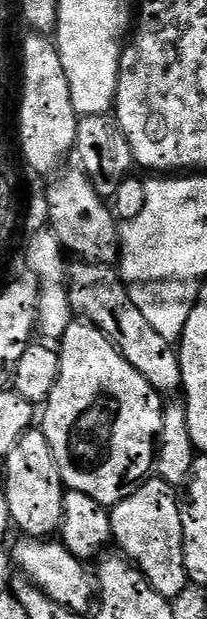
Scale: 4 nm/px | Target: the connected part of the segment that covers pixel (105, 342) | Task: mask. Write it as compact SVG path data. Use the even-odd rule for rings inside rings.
M75 319L60 341L60 374L56 378L56 386L52 386L52 394L46 400L44 411L40 416L40 430L48 438L48 446L52 446L52 454L58 463L62 475L62 483L69 491L88 494L88 498L96 498L96 502L107 506L119 504L128 494L138 489L139 484L147 479L156 468L156 445L162 435L162 414L164 411L163 397L150 385L150 380L140 374L123 356L118 353L118 348L95 324L88 324L85 320Z

